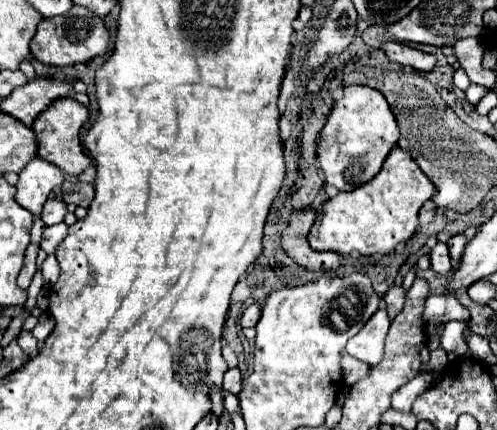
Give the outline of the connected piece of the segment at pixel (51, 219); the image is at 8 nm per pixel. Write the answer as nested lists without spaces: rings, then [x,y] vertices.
[[[48,199],[44,203],[44,209],[42,209],[40,217],[42,217],[42,221],[46,225],[56,225],[56,223],[60,223],[64,219],[64,215],[66,215],[66,205],[62,201],[58,201],[58,199]]]

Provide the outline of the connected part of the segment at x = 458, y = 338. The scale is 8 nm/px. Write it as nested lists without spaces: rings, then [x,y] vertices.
[[[452,321],[444,327],[444,333],[442,333],[442,347],[444,351],[458,351],[462,357],[470,357],[470,349],[466,343],[462,343],[462,329],[466,325],[464,323],[458,323],[458,321]]]

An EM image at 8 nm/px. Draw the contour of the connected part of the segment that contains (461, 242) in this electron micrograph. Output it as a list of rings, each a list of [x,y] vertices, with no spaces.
[[[454,235],[450,241],[448,241],[448,249],[450,249],[450,259],[452,259],[452,267],[456,269],[460,263],[460,257],[462,257],[462,251],[464,251],[464,245],[466,245],[466,237],[464,235]]]

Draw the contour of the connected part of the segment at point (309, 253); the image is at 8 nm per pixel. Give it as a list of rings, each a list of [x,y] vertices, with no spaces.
[[[302,207],[302,209],[294,209],[290,219],[288,219],[288,227],[282,231],[280,243],[282,249],[302,267],[310,269],[310,271],[318,271],[318,269],[338,269],[340,265],[340,255],[332,253],[332,251],[314,251],[308,245],[308,231],[312,227],[316,219],[316,213],[312,207]]]

